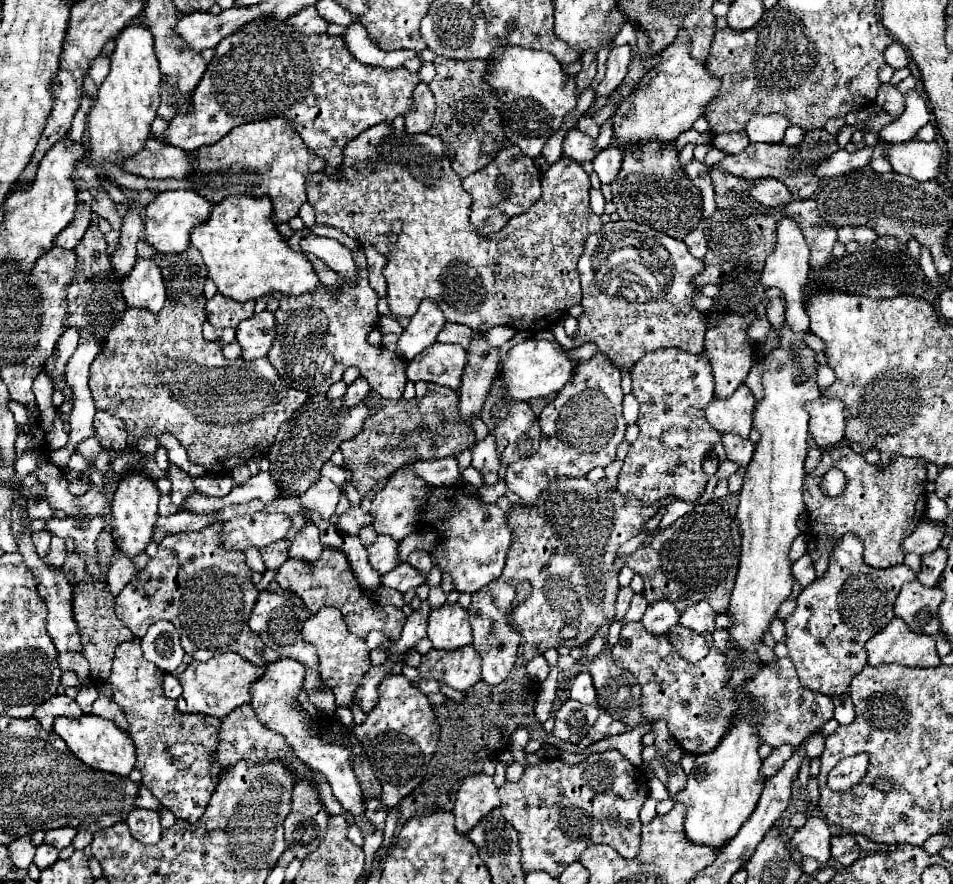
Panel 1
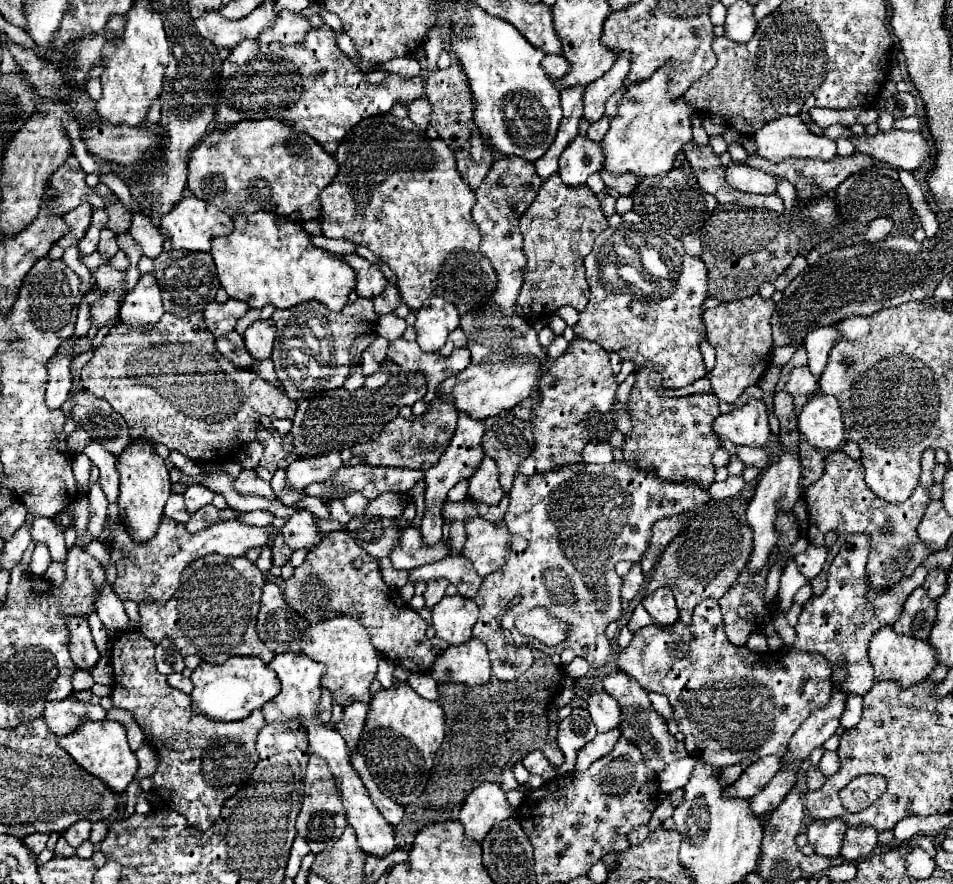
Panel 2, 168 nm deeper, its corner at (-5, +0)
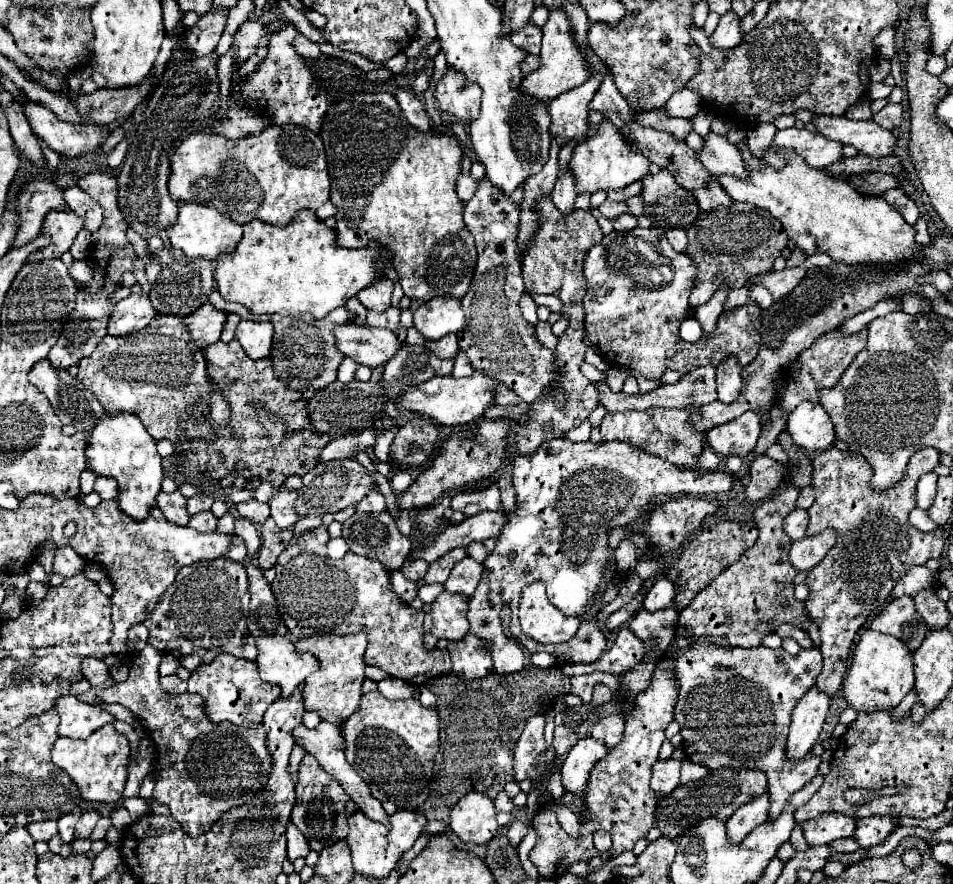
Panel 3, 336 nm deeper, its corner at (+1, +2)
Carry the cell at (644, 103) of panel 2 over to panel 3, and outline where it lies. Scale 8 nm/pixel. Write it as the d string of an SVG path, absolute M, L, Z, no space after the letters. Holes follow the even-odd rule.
M604 120L592 138L586 138L574 148L568 166L574 176L576 194L594 194L598 190L618 190L636 180L642 180L644 176L648 176L648 164L650 160L642 156L640 150L632 150L622 134L614 128L614 124L610 120Z

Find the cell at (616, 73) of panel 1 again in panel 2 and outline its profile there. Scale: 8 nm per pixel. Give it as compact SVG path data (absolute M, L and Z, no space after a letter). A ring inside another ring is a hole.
M620 52L618 60L614 62L614 66L600 78L594 80L592 84L586 86L584 92L584 116L590 122L596 122L604 116L604 104L608 102L608 98L620 90L624 86L624 80L628 76L630 70L630 54L628 52Z

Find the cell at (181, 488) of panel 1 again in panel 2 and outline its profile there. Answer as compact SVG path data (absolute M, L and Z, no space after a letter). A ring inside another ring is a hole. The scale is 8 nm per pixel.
M190 484L184 492L184 500L186 500L186 510L190 514L194 514L198 508L206 506L206 504L212 504L212 498L214 498L214 492L208 490L206 486L200 486L200 484Z

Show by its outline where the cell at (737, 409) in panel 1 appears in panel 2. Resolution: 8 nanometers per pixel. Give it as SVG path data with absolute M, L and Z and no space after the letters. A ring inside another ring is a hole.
M752 398L732 412L720 414L712 428L720 440L730 440L736 446L764 446L770 438L766 402Z

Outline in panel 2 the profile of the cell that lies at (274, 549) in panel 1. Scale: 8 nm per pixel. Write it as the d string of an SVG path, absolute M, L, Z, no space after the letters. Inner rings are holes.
M278 534L278 536L274 538L274 542L272 542L272 562L274 562L276 566L284 566L284 564L290 560L290 556L292 556L290 548L286 546L284 538Z

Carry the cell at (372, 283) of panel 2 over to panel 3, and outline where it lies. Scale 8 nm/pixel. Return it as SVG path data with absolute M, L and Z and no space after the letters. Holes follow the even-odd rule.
M384 278L384 280L380 280L378 284L374 284L374 286L370 286L370 288L364 288L364 290L358 294L358 300L362 302L364 308L382 312L382 310L390 308L392 290L394 290L394 282L388 280L388 278Z

